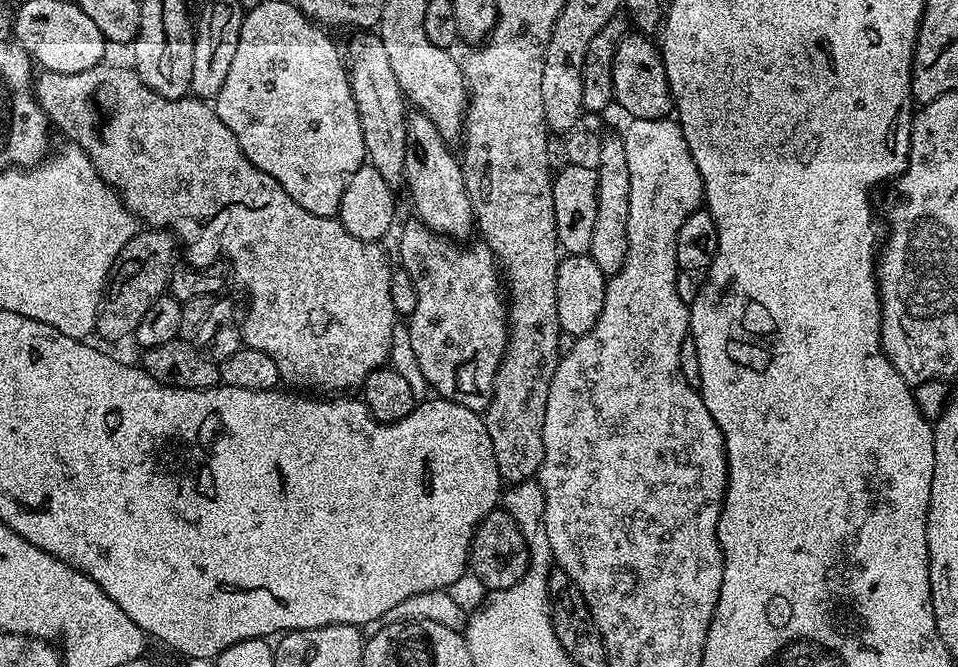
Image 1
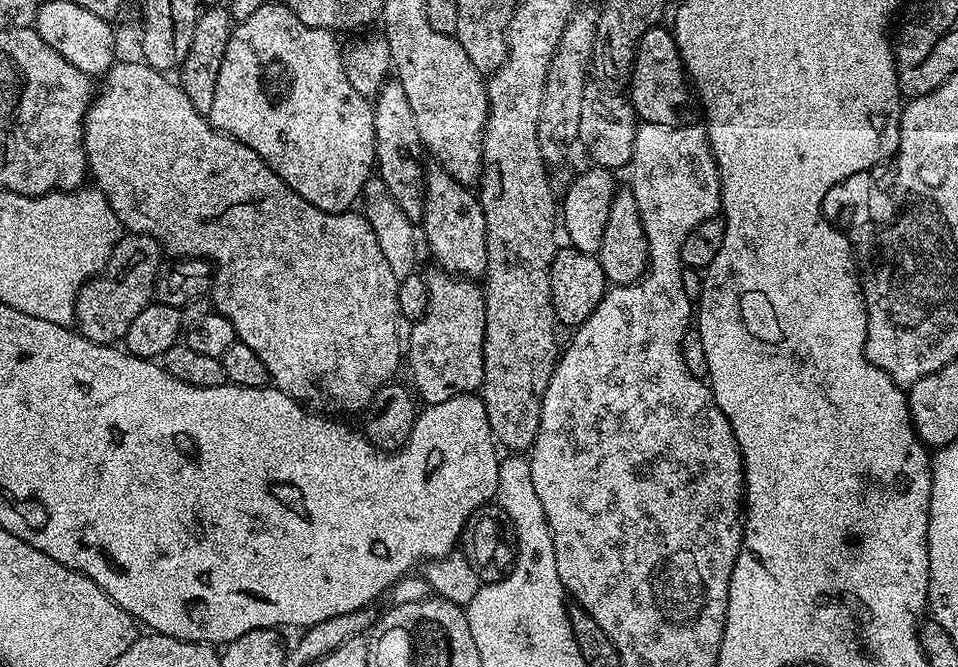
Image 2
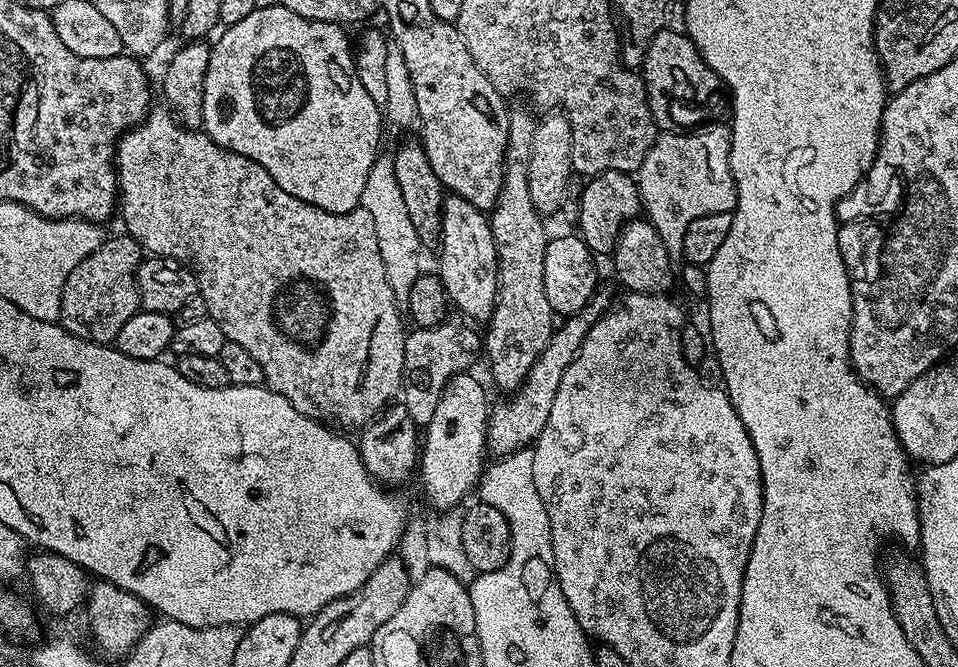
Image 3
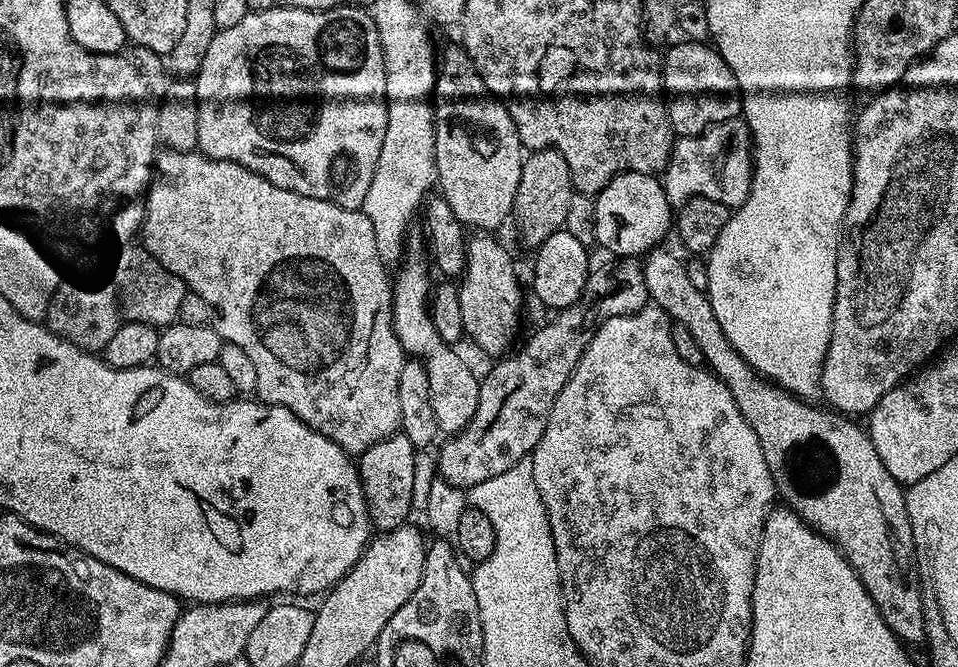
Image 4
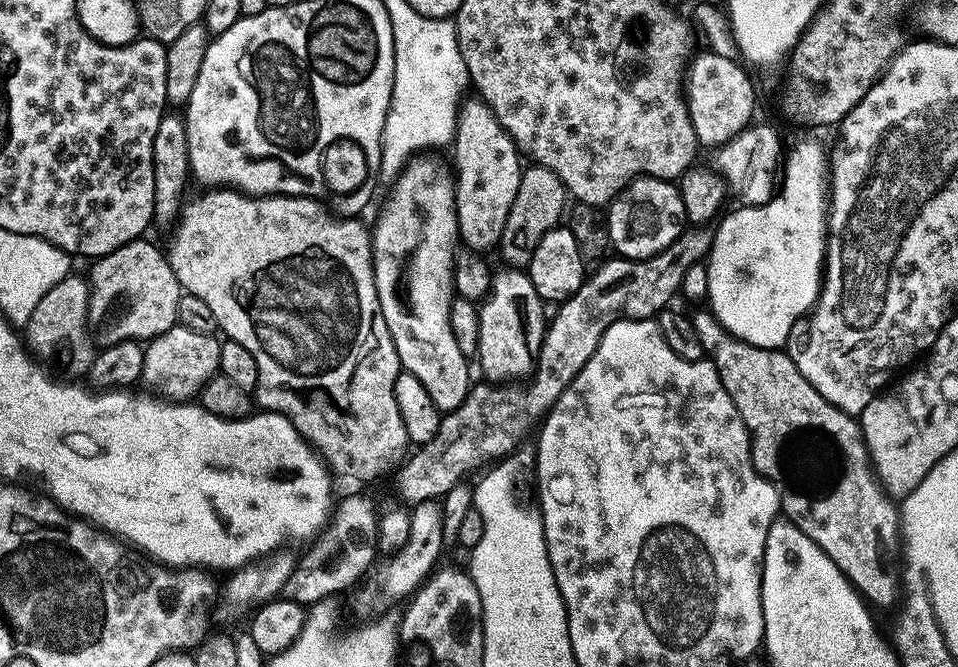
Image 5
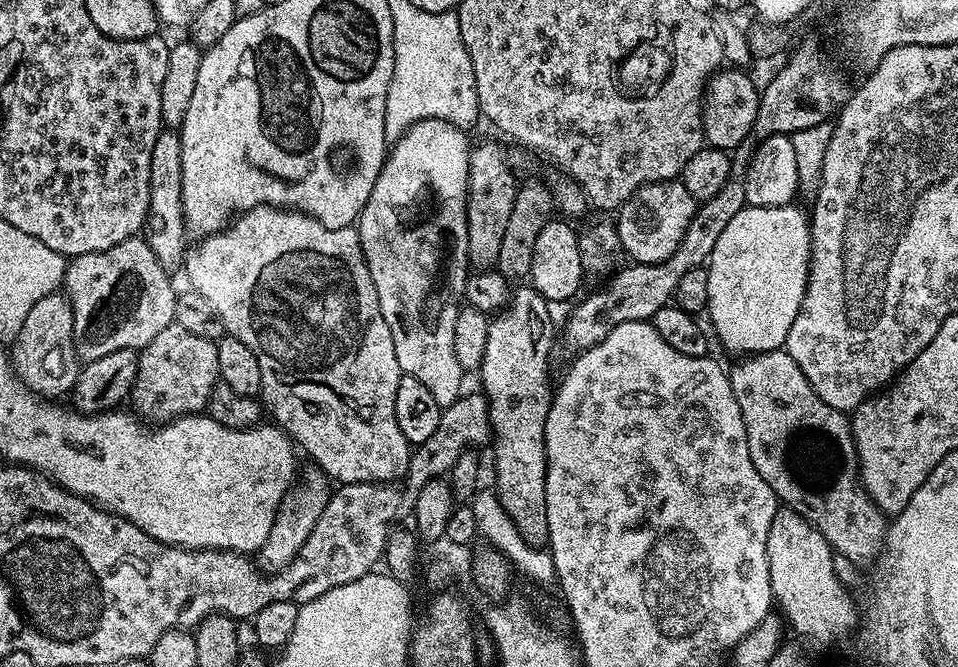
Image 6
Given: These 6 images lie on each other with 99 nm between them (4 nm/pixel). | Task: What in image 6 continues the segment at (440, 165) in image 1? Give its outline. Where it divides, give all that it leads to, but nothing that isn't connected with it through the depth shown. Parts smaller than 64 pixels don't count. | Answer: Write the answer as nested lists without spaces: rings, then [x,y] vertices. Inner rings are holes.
[[[520,286],[512,293],[511,301],[503,312],[495,313],[494,318],[488,321],[488,337],[486,338],[486,354],[482,358],[482,366],[478,369],[478,377],[484,383],[482,387],[483,395],[488,398],[488,417],[492,423],[492,435],[494,445],[496,444],[496,485],[494,491],[497,498],[502,502],[506,514],[520,527],[520,532],[525,536],[528,543],[533,546],[540,546],[546,540],[546,525],[544,522],[544,418],[550,414],[550,406],[554,395],[554,380],[548,373],[548,363],[552,360],[552,316],[544,312],[546,301],[543,296],[539,295],[535,288],[531,286]]]

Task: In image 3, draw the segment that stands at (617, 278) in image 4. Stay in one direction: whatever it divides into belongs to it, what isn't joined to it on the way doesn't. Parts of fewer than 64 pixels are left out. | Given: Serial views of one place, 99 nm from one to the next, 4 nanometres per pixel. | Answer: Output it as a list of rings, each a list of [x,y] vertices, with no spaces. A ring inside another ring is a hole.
[[[604,286],[597,287],[596,293],[586,302],[581,312],[575,312],[573,316],[567,317],[564,324],[555,329],[552,341],[542,350],[542,354],[534,362],[528,377],[519,388],[511,394],[505,395],[491,405],[488,414],[488,437],[486,448],[493,457],[509,456],[517,452],[519,448],[535,445],[536,440],[542,434],[546,426],[546,418],[550,418],[550,406],[554,406],[554,394],[558,394],[558,386],[562,382],[562,374],[570,366],[570,362],[576,356],[576,351],[582,346],[586,334],[592,329],[593,324],[600,321],[601,316],[613,307],[612,292]]]

